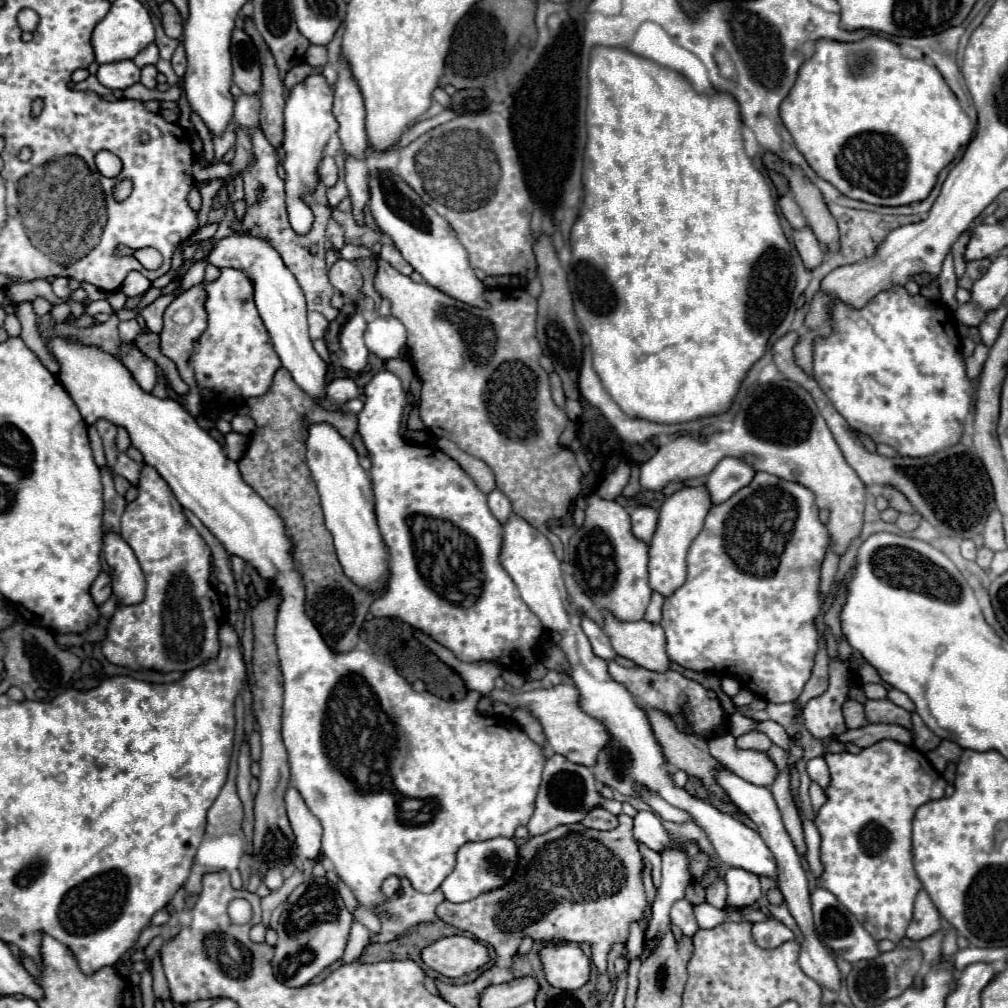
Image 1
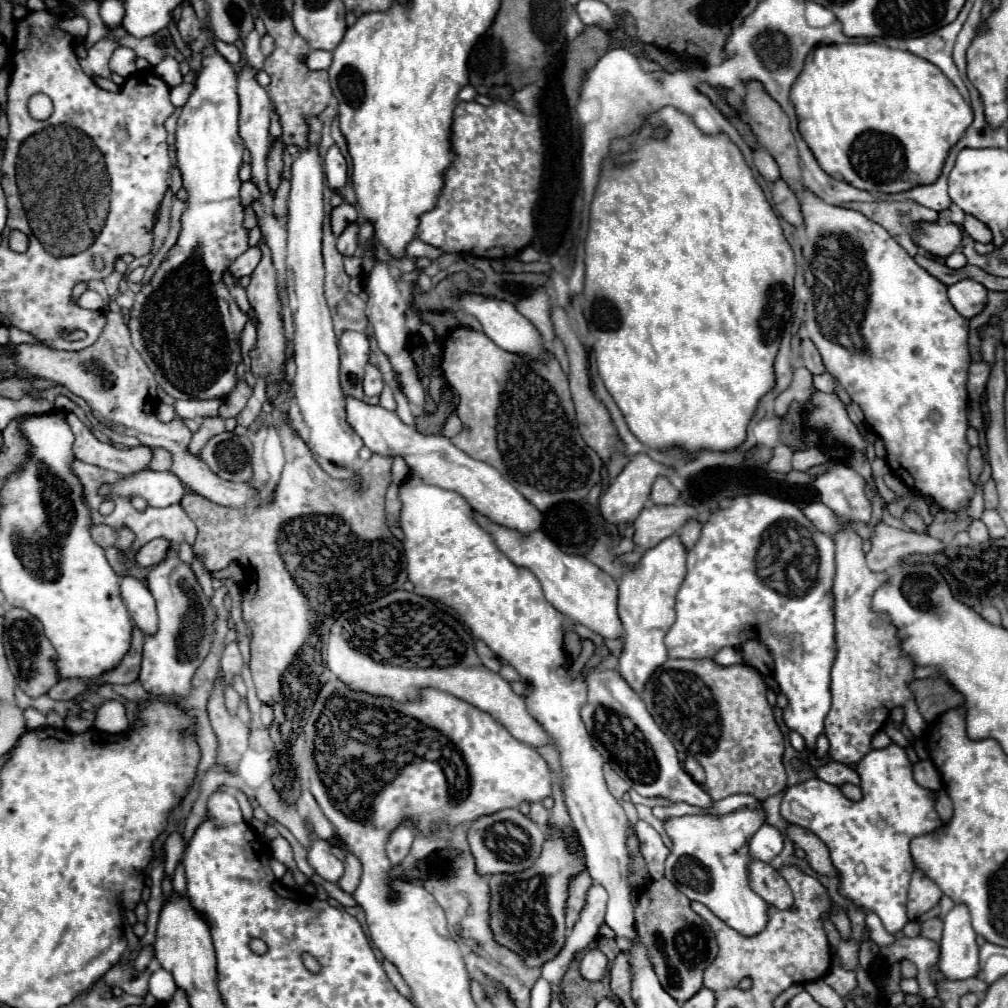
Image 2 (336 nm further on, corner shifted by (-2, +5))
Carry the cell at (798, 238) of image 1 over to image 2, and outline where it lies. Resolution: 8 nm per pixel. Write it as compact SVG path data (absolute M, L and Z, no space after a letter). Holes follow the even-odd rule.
M777 180L773 184L773 202L775 202L775 210L793 226L803 226L803 212L801 212L801 204L799 198L789 190L789 186L785 186L783 180Z

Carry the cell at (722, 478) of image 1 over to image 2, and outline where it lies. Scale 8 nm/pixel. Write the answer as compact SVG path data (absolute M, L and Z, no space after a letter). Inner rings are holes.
M687 520L687 524L681 528L679 536L681 536L681 542L685 544L687 550L695 546L695 542L697 542L697 538L701 534L701 528L703 528L703 524L697 522L697 520Z

